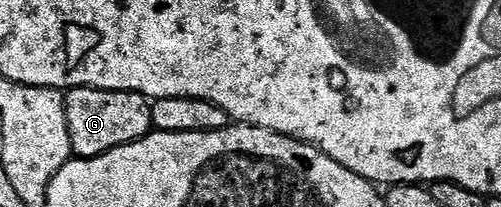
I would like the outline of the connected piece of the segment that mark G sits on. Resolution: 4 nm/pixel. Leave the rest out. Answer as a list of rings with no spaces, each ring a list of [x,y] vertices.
[[[96,87],[70,88],[65,95],[65,117],[72,152],[78,158],[92,159],[144,139],[153,130],[151,104],[152,100],[132,91],[106,91]]]

